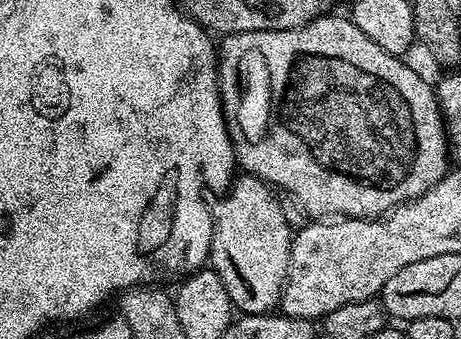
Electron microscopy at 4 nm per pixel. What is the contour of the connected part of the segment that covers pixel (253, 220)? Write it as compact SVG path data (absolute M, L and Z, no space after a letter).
M243 174L226 189L223 201L213 208L215 228L211 231L210 267L225 282L232 305L243 314L267 314L280 303L283 286L287 283L287 267L291 261L291 242L293 233L281 214L278 195L272 185L257 176Z

